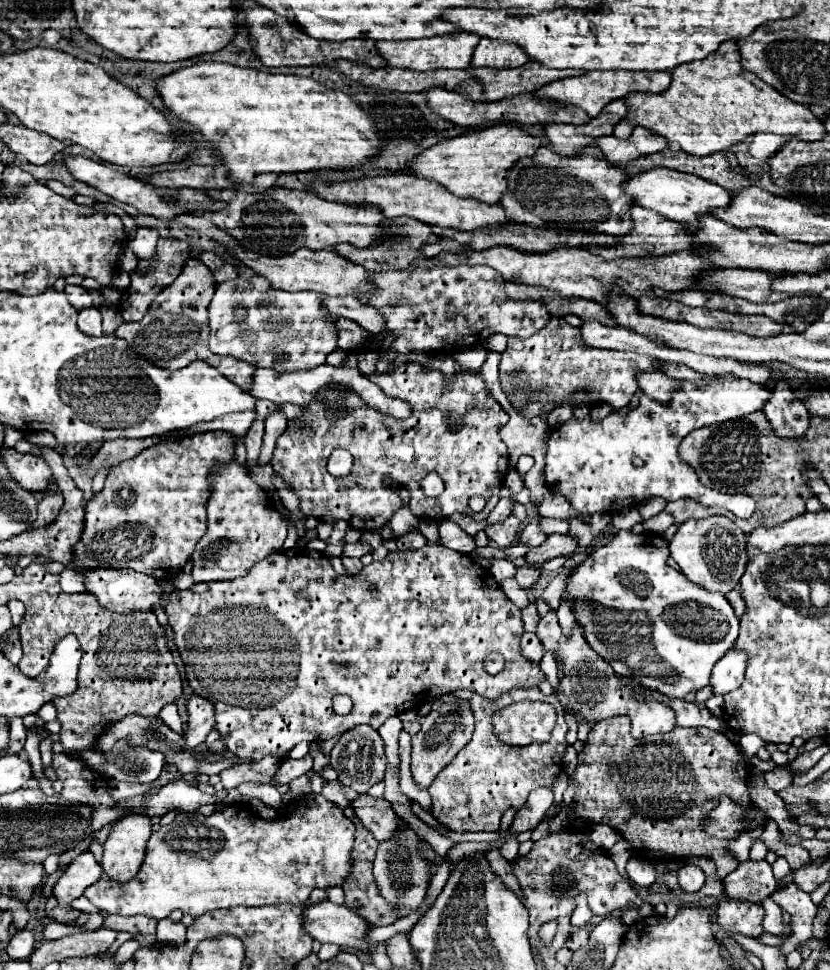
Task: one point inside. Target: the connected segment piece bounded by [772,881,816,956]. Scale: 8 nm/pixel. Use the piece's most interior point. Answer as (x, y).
(790, 897)

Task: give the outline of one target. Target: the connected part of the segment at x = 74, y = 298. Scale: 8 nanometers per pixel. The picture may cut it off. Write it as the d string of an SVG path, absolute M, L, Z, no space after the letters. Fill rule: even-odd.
M66 285L66 297L68 301L80 311L80 309L94 307L94 301L92 301L92 293L88 289L84 289L82 285Z

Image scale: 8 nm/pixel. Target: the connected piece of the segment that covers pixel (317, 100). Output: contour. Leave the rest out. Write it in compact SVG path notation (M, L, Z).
M202 61L192 67L182 67L156 79L156 91L166 109L178 119L192 125L206 141L218 149L218 159L230 169L232 183L250 183L256 173L282 171L324 171L344 169L364 163L380 149L376 125L354 101L342 91L328 89L310 77L276 75L258 69L244 69L230 63Z

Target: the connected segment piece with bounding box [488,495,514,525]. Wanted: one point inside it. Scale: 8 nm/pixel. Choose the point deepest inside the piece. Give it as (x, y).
(502, 510)

